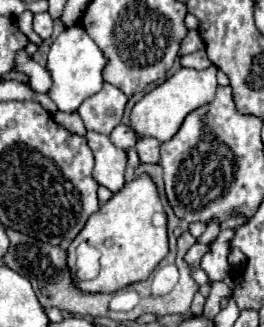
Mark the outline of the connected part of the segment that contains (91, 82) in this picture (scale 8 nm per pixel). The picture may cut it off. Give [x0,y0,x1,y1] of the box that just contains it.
[48,24,108,112]

